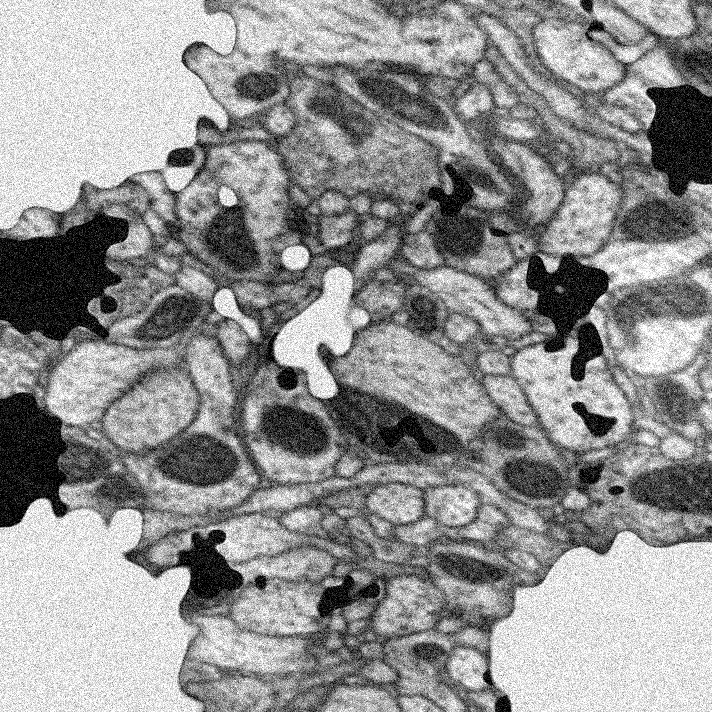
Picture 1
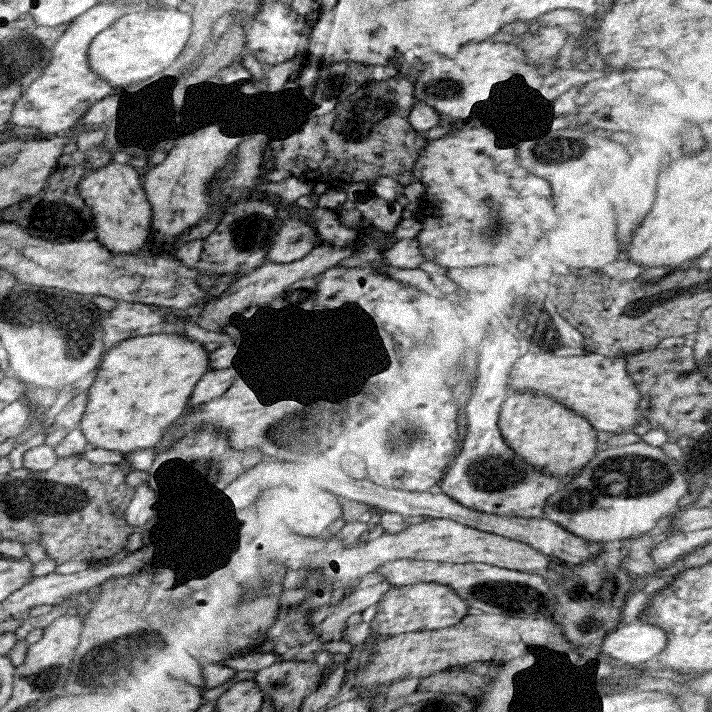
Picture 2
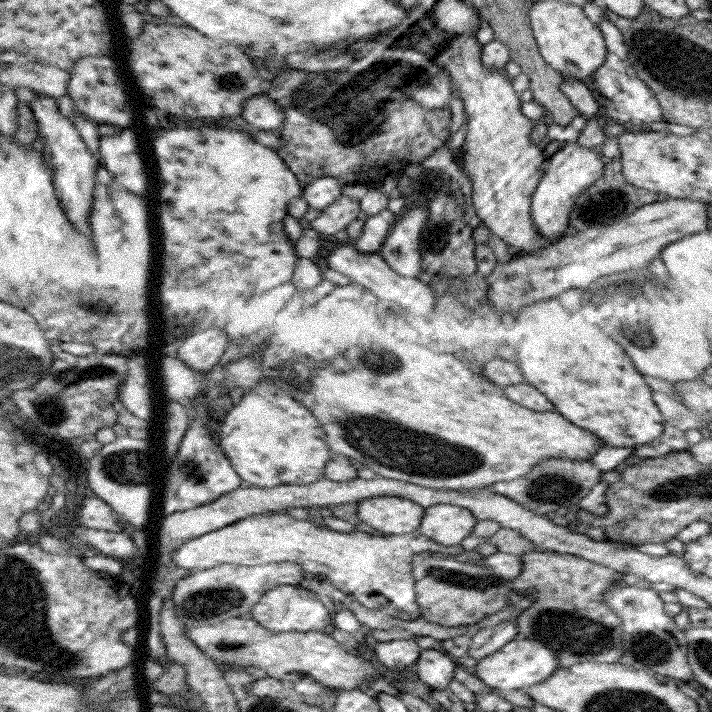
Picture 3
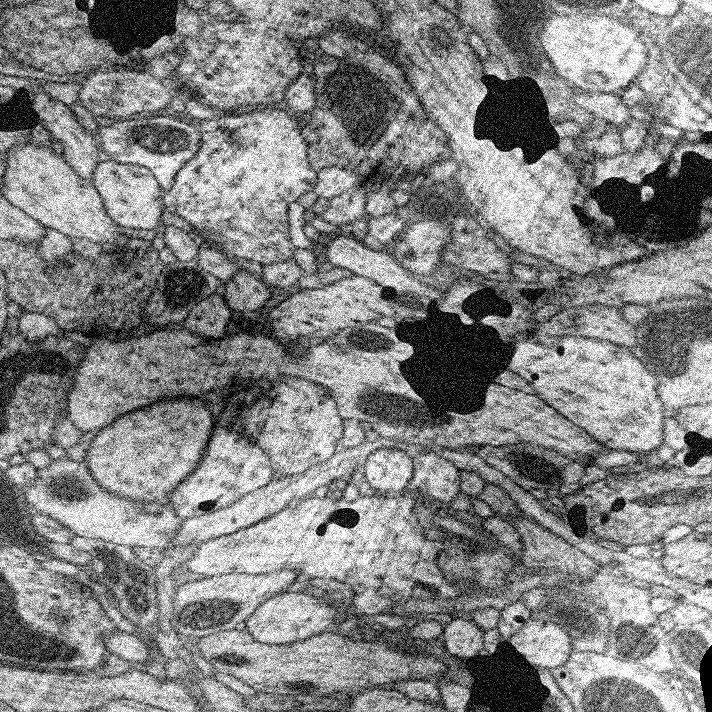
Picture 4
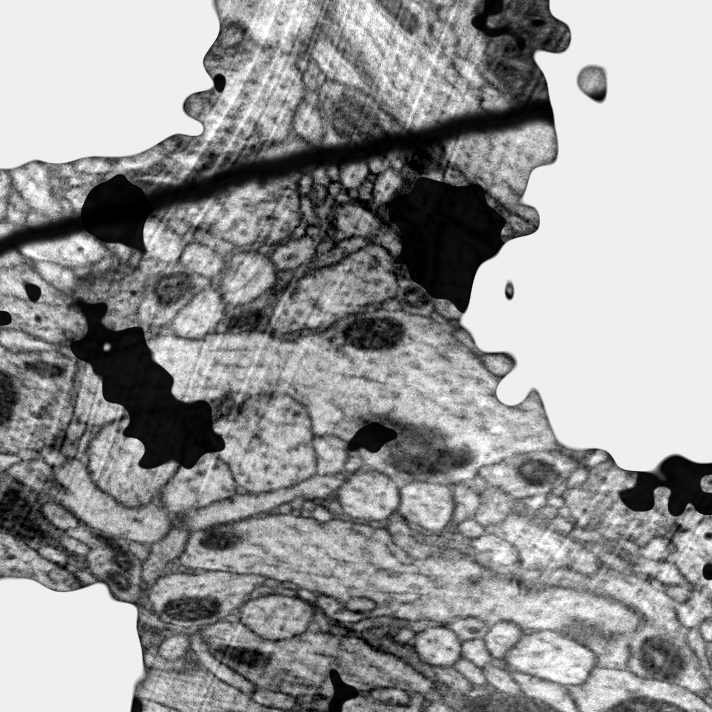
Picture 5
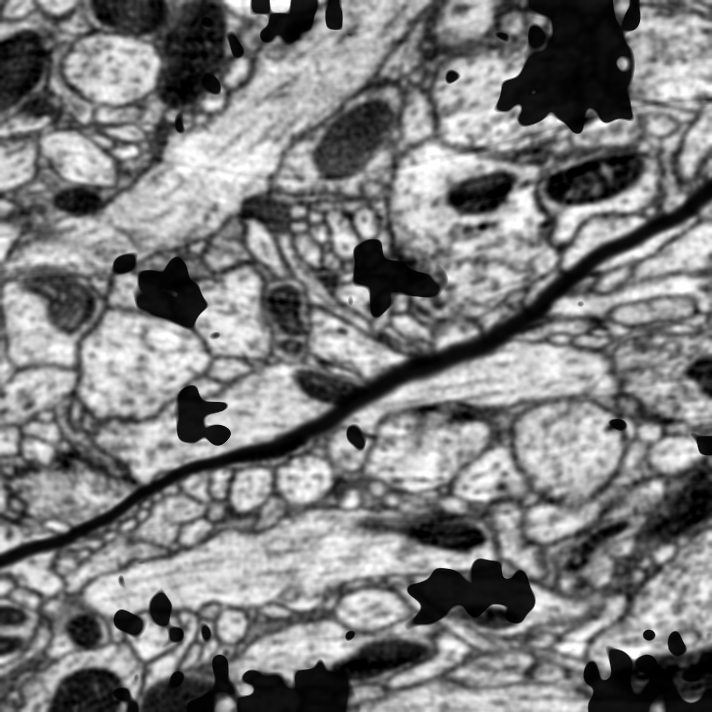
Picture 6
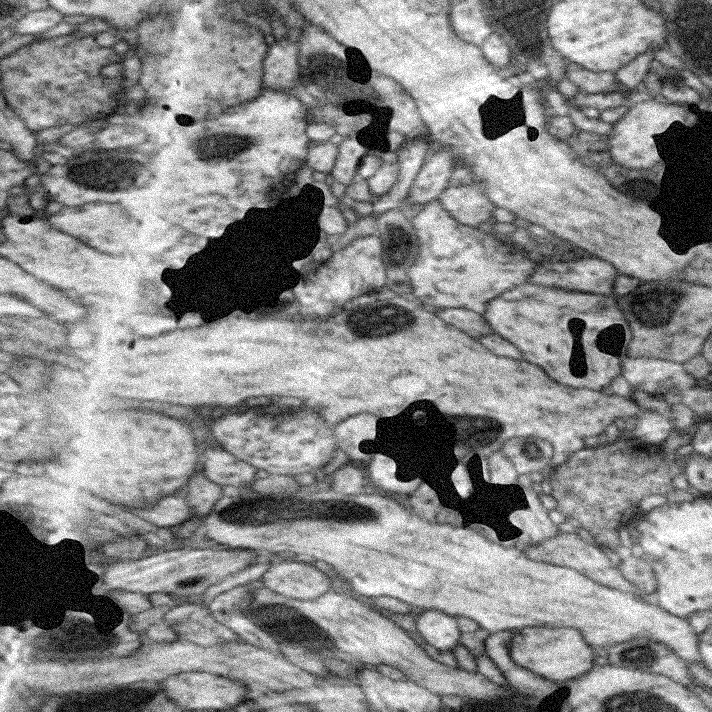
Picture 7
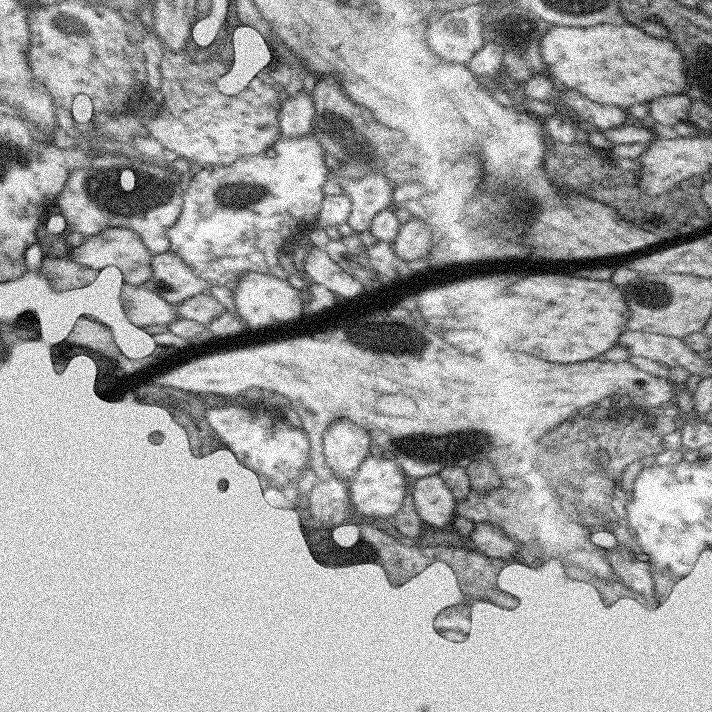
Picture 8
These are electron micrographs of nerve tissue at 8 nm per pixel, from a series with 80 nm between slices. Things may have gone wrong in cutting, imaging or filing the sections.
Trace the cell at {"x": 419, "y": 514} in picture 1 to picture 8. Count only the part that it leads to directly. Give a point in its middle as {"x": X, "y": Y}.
{"x": 379, "y": 487}

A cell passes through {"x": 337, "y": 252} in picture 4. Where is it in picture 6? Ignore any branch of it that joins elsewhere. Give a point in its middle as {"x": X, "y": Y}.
{"x": 356, "y": 296}

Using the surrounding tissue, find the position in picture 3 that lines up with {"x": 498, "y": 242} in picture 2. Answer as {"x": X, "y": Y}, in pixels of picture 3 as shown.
{"x": 207, "y": 269}

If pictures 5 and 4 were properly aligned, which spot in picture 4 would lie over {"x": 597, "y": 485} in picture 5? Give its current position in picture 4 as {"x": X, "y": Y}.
{"x": 594, "y": 496}

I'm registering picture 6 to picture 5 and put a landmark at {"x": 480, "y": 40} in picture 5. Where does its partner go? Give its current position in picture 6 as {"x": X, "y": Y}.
{"x": 221, "y": 44}

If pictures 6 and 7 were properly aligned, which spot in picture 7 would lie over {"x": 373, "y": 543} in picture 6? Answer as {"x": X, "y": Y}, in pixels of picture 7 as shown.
{"x": 314, "y": 525}

